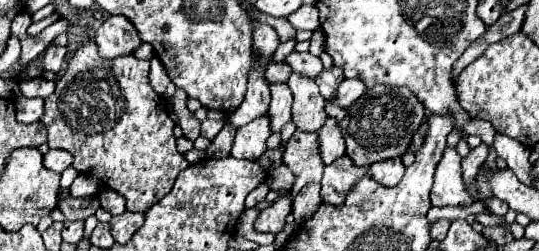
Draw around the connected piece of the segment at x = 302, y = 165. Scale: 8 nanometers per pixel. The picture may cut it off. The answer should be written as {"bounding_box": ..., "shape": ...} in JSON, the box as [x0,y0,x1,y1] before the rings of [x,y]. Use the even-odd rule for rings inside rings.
{"bounding_box":[284,131,324,195],"shape":[[[296,131],[284,149],[284,165],[296,175],[294,195],[308,183],[320,183],[324,163],[320,157],[320,143],[316,133]]]}

